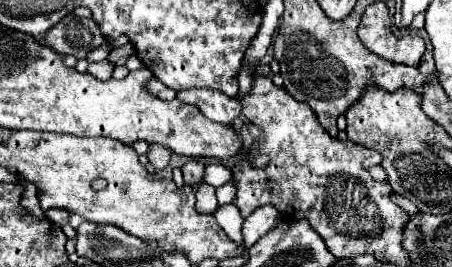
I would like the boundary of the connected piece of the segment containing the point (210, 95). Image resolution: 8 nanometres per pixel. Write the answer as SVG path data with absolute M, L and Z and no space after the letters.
M183 90L177 94L181 102L189 102L197 106L209 120L231 124L235 116L241 114L241 102L237 98L229 98L223 92L213 90Z

